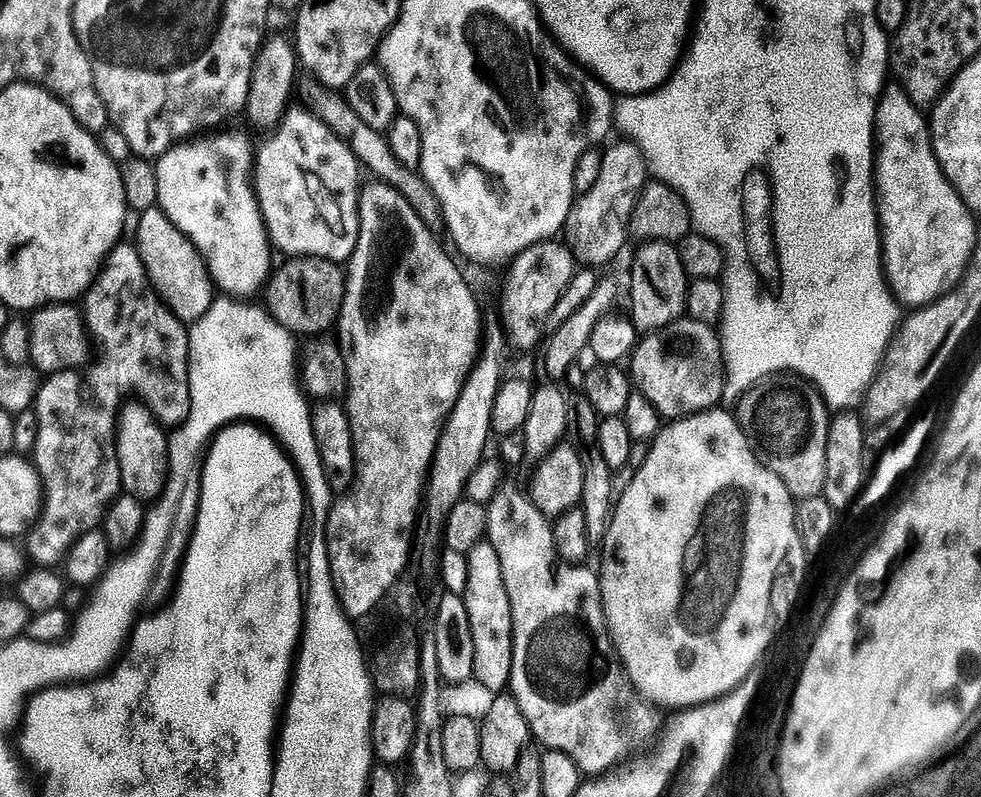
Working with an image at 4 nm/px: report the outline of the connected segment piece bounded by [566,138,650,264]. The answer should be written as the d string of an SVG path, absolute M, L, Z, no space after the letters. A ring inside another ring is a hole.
M627 138L621 139L621 141L621 144L614 145L608 153L605 151L601 155L600 173L594 186L573 203L572 213L568 215L566 244L571 255L579 263L581 260L584 264L608 264L623 250L624 243L630 240L630 214L634 210L636 200L644 191L645 184L649 183L650 173L648 163L644 161L644 155L640 152L640 147Z

